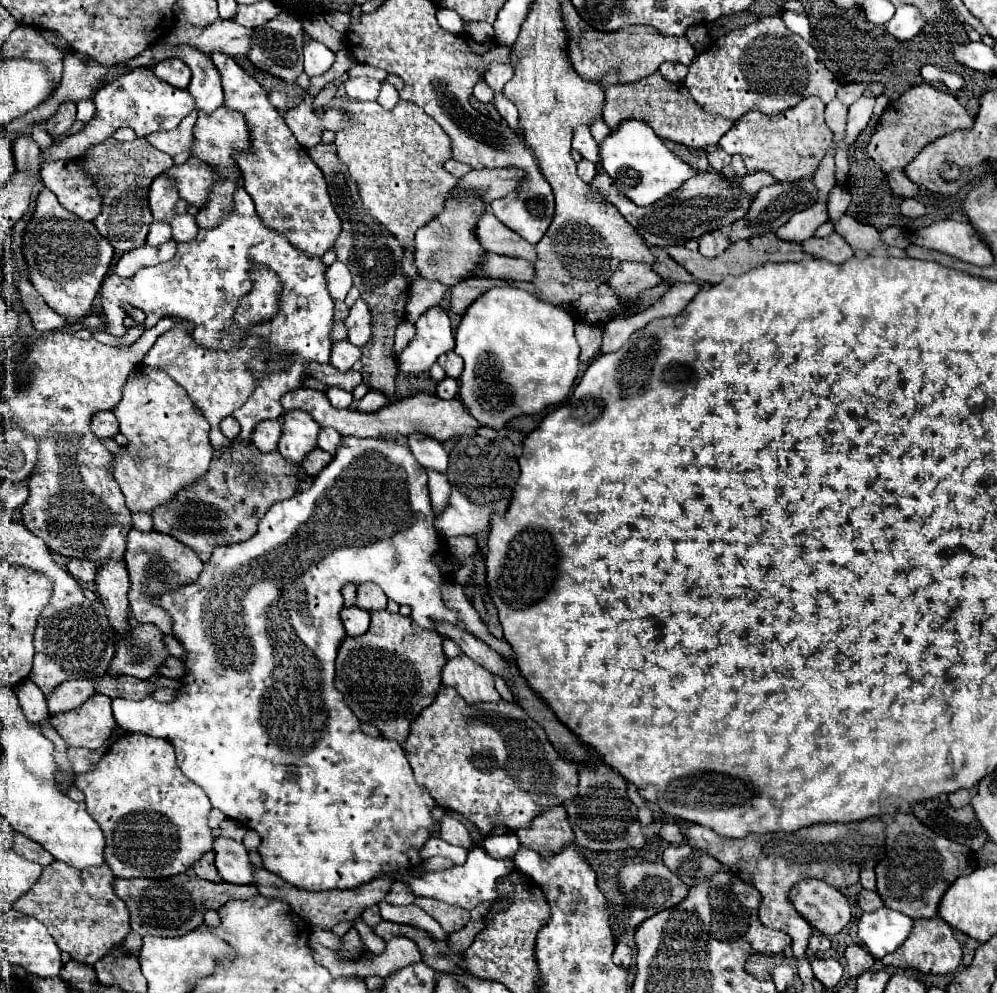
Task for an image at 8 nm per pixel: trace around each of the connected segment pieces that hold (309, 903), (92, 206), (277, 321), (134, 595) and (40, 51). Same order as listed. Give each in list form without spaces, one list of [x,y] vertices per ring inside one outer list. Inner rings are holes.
[[[255,868],[255,874],[257,874],[255,876],[257,878],[255,886],[257,886],[257,890],[259,890],[261,896],[275,898],[275,900],[285,900],[295,914],[299,914],[311,926],[319,926],[319,928],[325,928],[325,930],[331,930],[337,922],[343,922],[343,920],[355,922],[355,918],[361,916],[365,908],[369,908],[373,904],[379,904],[381,900],[385,900],[387,892],[389,892],[389,888],[393,886],[393,880],[395,880],[393,874],[381,874],[373,882],[367,882],[367,884],[355,888],[355,890],[331,890],[331,892],[319,892],[319,894],[315,894],[315,892],[303,892],[303,890],[287,884],[283,878],[275,876],[273,872],[269,872],[265,868]]]
[[[47,160],[47,162],[43,162],[43,166],[41,166],[41,180],[43,180],[45,188],[49,188],[57,196],[59,204],[65,210],[77,214],[83,220],[93,220],[99,214],[99,210],[101,210],[101,196],[99,196],[97,188],[93,186],[93,180],[87,178],[83,174],[83,170],[79,166],[75,166],[75,162],[71,162],[71,160]]]
[[[243,186],[235,190],[233,202],[233,212],[229,212],[227,218],[223,218],[215,228],[201,228],[191,242],[177,244],[175,258],[161,262],[159,266],[145,266],[129,278],[121,278],[117,274],[107,276],[101,286],[101,298],[107,318],[107,332],[117,338],[121,338],[127,330],[123,326],[123,308],[119,308],[119,302],[127,300],[143,300],[143,304],[147,304],[145,324],[153,326],[161,318],[179,318],[191,322],[194,325],[192,336],[203,348],[231,352],[249,336],[263,338],[263,344],[253,350],[253,356],[249,360],[249,370],[257,380],[255,392],[241,408],[233,412],[233,418],[241,424],[241,442],[251,444],[255,426],[263,420],[279,418],[281,398],[287,392],[303,386],[303,380],[309,376],[305,372],[305,366],[309,362],[329,362],[329,328],[333,320],[334,301],[327,290],[327,266],[323,258],[311,258],[303,254],[303,250],[291,246],[291,242],[287,242],[283,234],[265,226]],[[253,264],[265,264],[279,274],[279,280],[283,284],[279,314],[261,326],[251,326],[247,332],[235,332],[233,328],[237,326],[231,324],[233,310],[237,306],[237,300],[251,290],[249,270]],[[291,356],[295,356],[295,362],[289,370],[271,370],[271,364]]]
[[[131,530],[131,532],[133,532],[133,578],[131,578],[131,588],[129,588],[131,616],[137,618],[139,622],[151,622],[151,624],[159,626],[163,634],[173,636],[171,616],[167,616],[167,610],[157,606],[155,600],[161,594],[173,592],[183,584],[197,582],[203,562],[191,548],[183,546],[181,542],[177,542],[175,538],[171,538],[167,534],[137,532],[137,530]]]
[[[17,24],[7,42],[3,44],[1,56],[7,58],[31,58],[39,62],[47,62],[49,72],[57,80],[55,86],[59,86],[61,78],[61,68],[63,68],[63,52],[57,50],[53,44],[47,44],[47,40],[31,26],[21,26]]]

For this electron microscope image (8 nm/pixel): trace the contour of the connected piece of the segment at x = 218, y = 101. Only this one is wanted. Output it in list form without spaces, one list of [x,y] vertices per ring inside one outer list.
[[[165,42],[147,48],[143,54],[139,54],[137,58],[133,58],[129,64],[131,66],[141,66],[141,64],[153,64],[161,60],[170,58],[179,58],[183,60],[191,72],[193,72],[193,80],[189,84],[189,94],[193,96],[195,102],[195,110],[211,114],[215,108],[219,108],[223,104],[223,88],[221,88],[221,80],[219,80],[219,72],[213,66],[211,58],[187,48],[187,46],[177,46],[175,50],[161,50]]]

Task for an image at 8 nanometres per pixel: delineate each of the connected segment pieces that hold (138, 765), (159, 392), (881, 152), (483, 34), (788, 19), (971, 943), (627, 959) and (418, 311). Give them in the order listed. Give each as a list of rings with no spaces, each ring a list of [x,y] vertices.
[[[123,734],[93,772],[77,774],[75,786],[85,794],[87,812],[105,834],[105,864],[117,878],[183,874],[213,850],[215,836],[207,824],[211,802],[179,770],[167,740]]]
[[[151,366],[137,368],[123,386],[123,400],[113,410],[113,414],[119,420],[121,434],[127,436],[129,444],[119,450],[119,454],[113,458],[113,474],[115,480],[121,486],[121,492],[125,494],[125,504],[131,512],[151,512],[159,504],[169,502],[179,490],[185,486],[195,484],[207,468],[213,458],[213,450],[209,444],[209,422],[201,416],[199,408],[191,402],[187,392],[165,372]]]
[[[929,84],[913,86],[901,94],[901,100],[897,98],[893,104],[887,106],[883,116],[879,118],[875,134],[871,136],[867,154],[885,172],[895,168],[903,170],[929,142],[935,142],[937,138],[943,138],[955,130],[967,130],[971,126],[973,126],[973,118],[951,94],[939,92]]]
[[[465,22],[465,32],[479,44],[487,42],[493,38],[493,26],[487,22]]]
[[[783,12],[783,18],[785,18],[785,24],[787,26],[791,26],[791,30],[795,32],[795,34],[799,34],[805,42],[811,42],[811,28],[810,22],[807,20],[807,16],[805,14],[797,14],[797,12]]]
[[[955,932],[955,938],[959,938],[959,944],[961,944],[961,948],[963,948],[963,964],[969,966],[971,960],[973,960],[975,950],[977,950],[977,946],[979,946],[979,942],[977,942],[975,938],[963,934],[963,932]]]
[[[625,940],[617,942],[615,952],[613,952],[613,962],[617,966],[625,966],[625,968],[631,966],[631,962],[633,962],[633,948]]]
[[[417,276],[411,286],[411,298],[405,306],[405,312],[407,312],[405,320],[415,324],[423,312],[427,312],[431,306],[437,306],[443,300],[445,292],[447,292],[447,286],[443,286],[441,282],[431,282],[423,276]]]

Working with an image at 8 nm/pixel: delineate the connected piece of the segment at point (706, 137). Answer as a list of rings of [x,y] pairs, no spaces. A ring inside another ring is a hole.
[[[659,72],[651,74],[649,78],[643,78],[633,84],[621,84],[621,86],[609,86],[605,92],[605,108],[603,108],[603,120],[611,130],[617,130],[617,126],[623,120],[639,120],[653,128],[653,132],[661,140],[671,140],[675,144],[683,144],[687,148],[705,148],[709,144],[719,144],[719,138],[733,128],[733,120],[723,118],[719,114],[711,114],[703,110],[689,94],[687,86],[677,82],[667,82]]]

